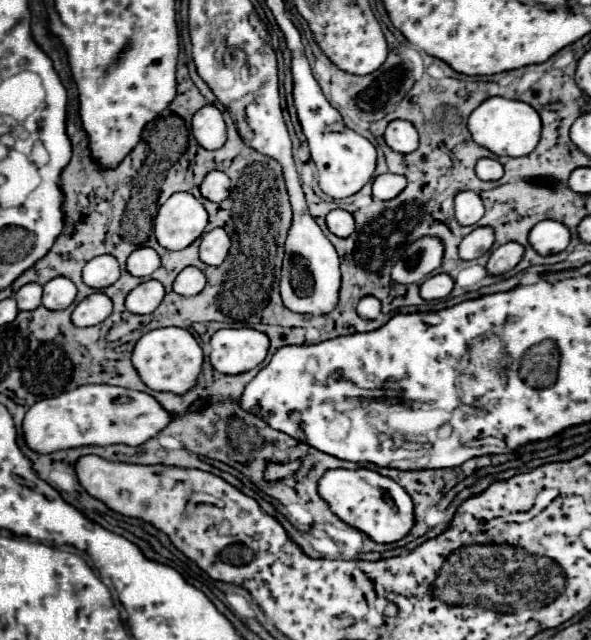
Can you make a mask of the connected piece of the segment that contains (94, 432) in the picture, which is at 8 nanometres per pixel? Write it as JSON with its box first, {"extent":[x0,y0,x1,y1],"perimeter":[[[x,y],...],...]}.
{"extent":[22,384,170,454],"perimeter":[[[84,384],[72,392],[64,392],[56,398],[46,398],[34,404],[24,416],[22,432],[30,450],[50,454],[86,444],[140,446],[168,426],[168,422],[170,414],[150,394],[120,386]]]}

